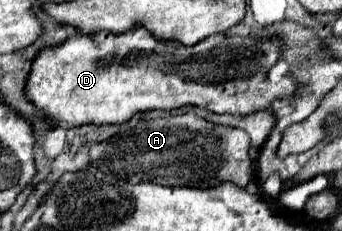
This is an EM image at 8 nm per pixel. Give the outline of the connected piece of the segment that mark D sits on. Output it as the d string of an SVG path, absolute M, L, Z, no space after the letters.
M145 28L129 30L125 34L75 34L61 44L47 46L39 50L33 58L31 72L25 82L27 100L39 108L55 126L65 124L69 128L83 124L119 124L127 122L137 112L147 110L173 110L185 104L205 106L213 112L227 114L251 114L265 110L275 98L287 98L295 92L297 84L287 76L287 80L279 86L265 84L263 76L273 68L279 60L279 42L273 40L257 40L257 38L241 38L227 34L213 34L195 46L183 46L177 40L157 40Z

